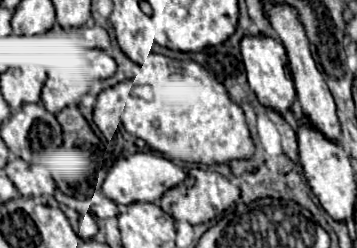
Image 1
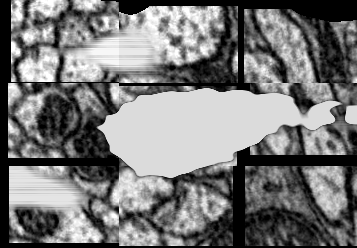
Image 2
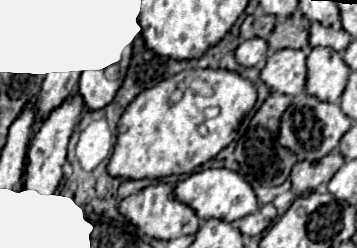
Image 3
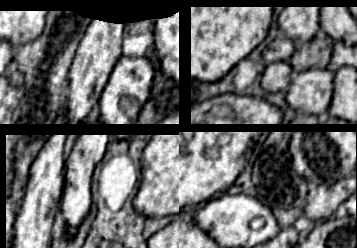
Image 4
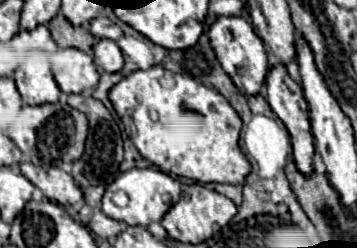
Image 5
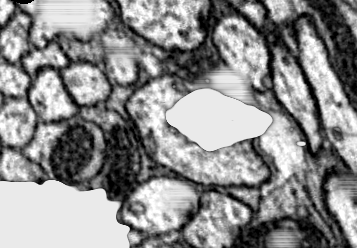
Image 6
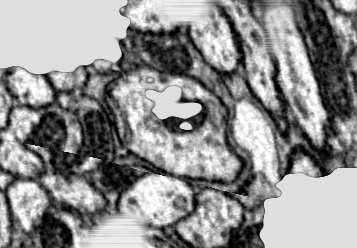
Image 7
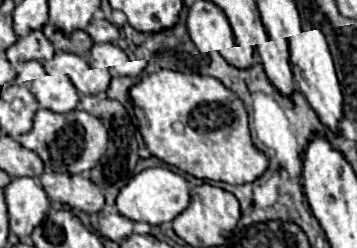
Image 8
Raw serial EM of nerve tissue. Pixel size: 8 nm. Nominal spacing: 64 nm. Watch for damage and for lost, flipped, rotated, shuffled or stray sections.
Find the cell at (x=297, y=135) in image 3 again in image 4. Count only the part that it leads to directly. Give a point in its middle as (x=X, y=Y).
(x=325, y=153)

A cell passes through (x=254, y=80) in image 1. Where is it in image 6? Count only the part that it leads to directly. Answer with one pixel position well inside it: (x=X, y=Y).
(x=243, y=47)

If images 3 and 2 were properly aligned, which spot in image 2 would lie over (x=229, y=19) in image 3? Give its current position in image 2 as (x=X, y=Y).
(x=126, y=24)

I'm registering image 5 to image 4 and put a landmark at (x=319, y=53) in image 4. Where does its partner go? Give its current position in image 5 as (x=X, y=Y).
(x=62, y=33)

